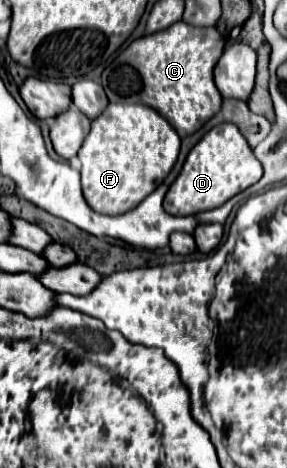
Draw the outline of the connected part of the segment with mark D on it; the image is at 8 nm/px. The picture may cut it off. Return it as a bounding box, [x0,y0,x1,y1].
[165,125,263,215]

